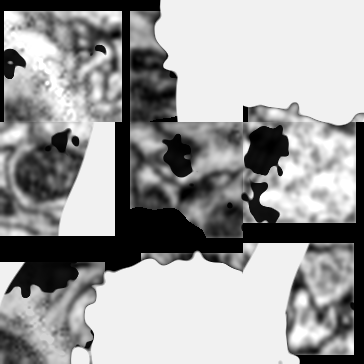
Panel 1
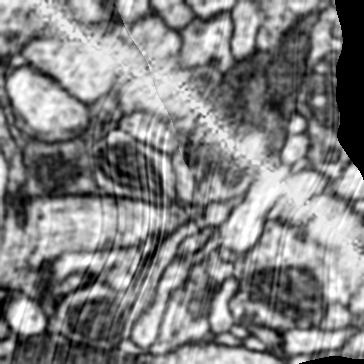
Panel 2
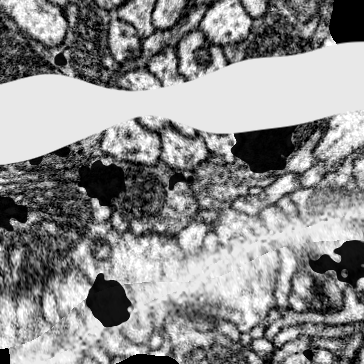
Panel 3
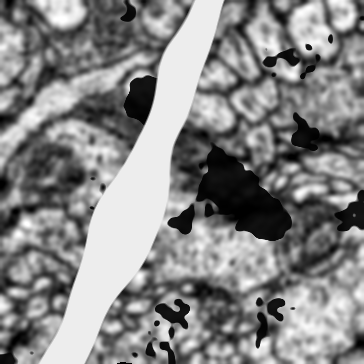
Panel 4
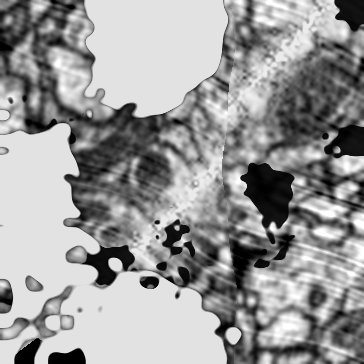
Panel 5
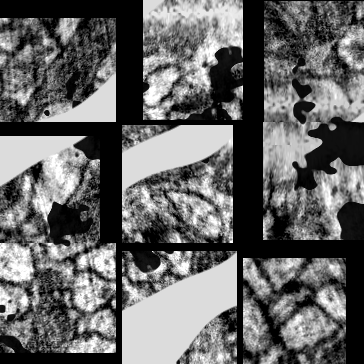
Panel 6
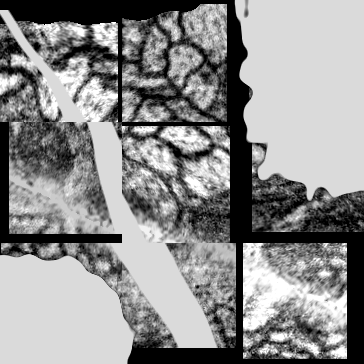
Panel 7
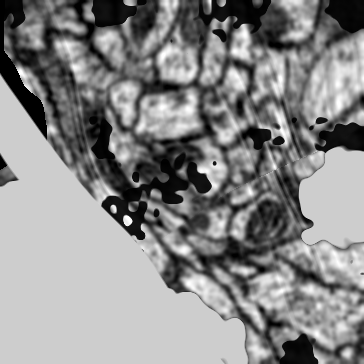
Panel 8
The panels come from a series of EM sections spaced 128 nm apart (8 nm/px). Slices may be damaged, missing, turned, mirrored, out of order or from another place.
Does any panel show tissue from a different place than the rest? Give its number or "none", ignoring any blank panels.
1

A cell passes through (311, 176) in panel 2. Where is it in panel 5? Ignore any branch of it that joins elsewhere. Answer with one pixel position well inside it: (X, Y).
(321, 204)

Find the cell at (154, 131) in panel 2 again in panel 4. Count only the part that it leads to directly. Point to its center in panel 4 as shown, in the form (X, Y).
(216, 75)

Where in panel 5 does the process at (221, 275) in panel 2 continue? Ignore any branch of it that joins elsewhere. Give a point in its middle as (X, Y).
(287, 160)

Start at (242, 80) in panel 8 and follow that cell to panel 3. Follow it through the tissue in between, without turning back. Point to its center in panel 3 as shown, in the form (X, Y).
(169, 11)

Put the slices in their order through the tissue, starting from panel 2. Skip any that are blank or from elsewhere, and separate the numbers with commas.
2, 8, 5, 6, 3, 7, 4

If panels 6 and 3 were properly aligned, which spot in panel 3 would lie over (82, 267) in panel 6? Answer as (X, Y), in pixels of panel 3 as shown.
(119, 24)

